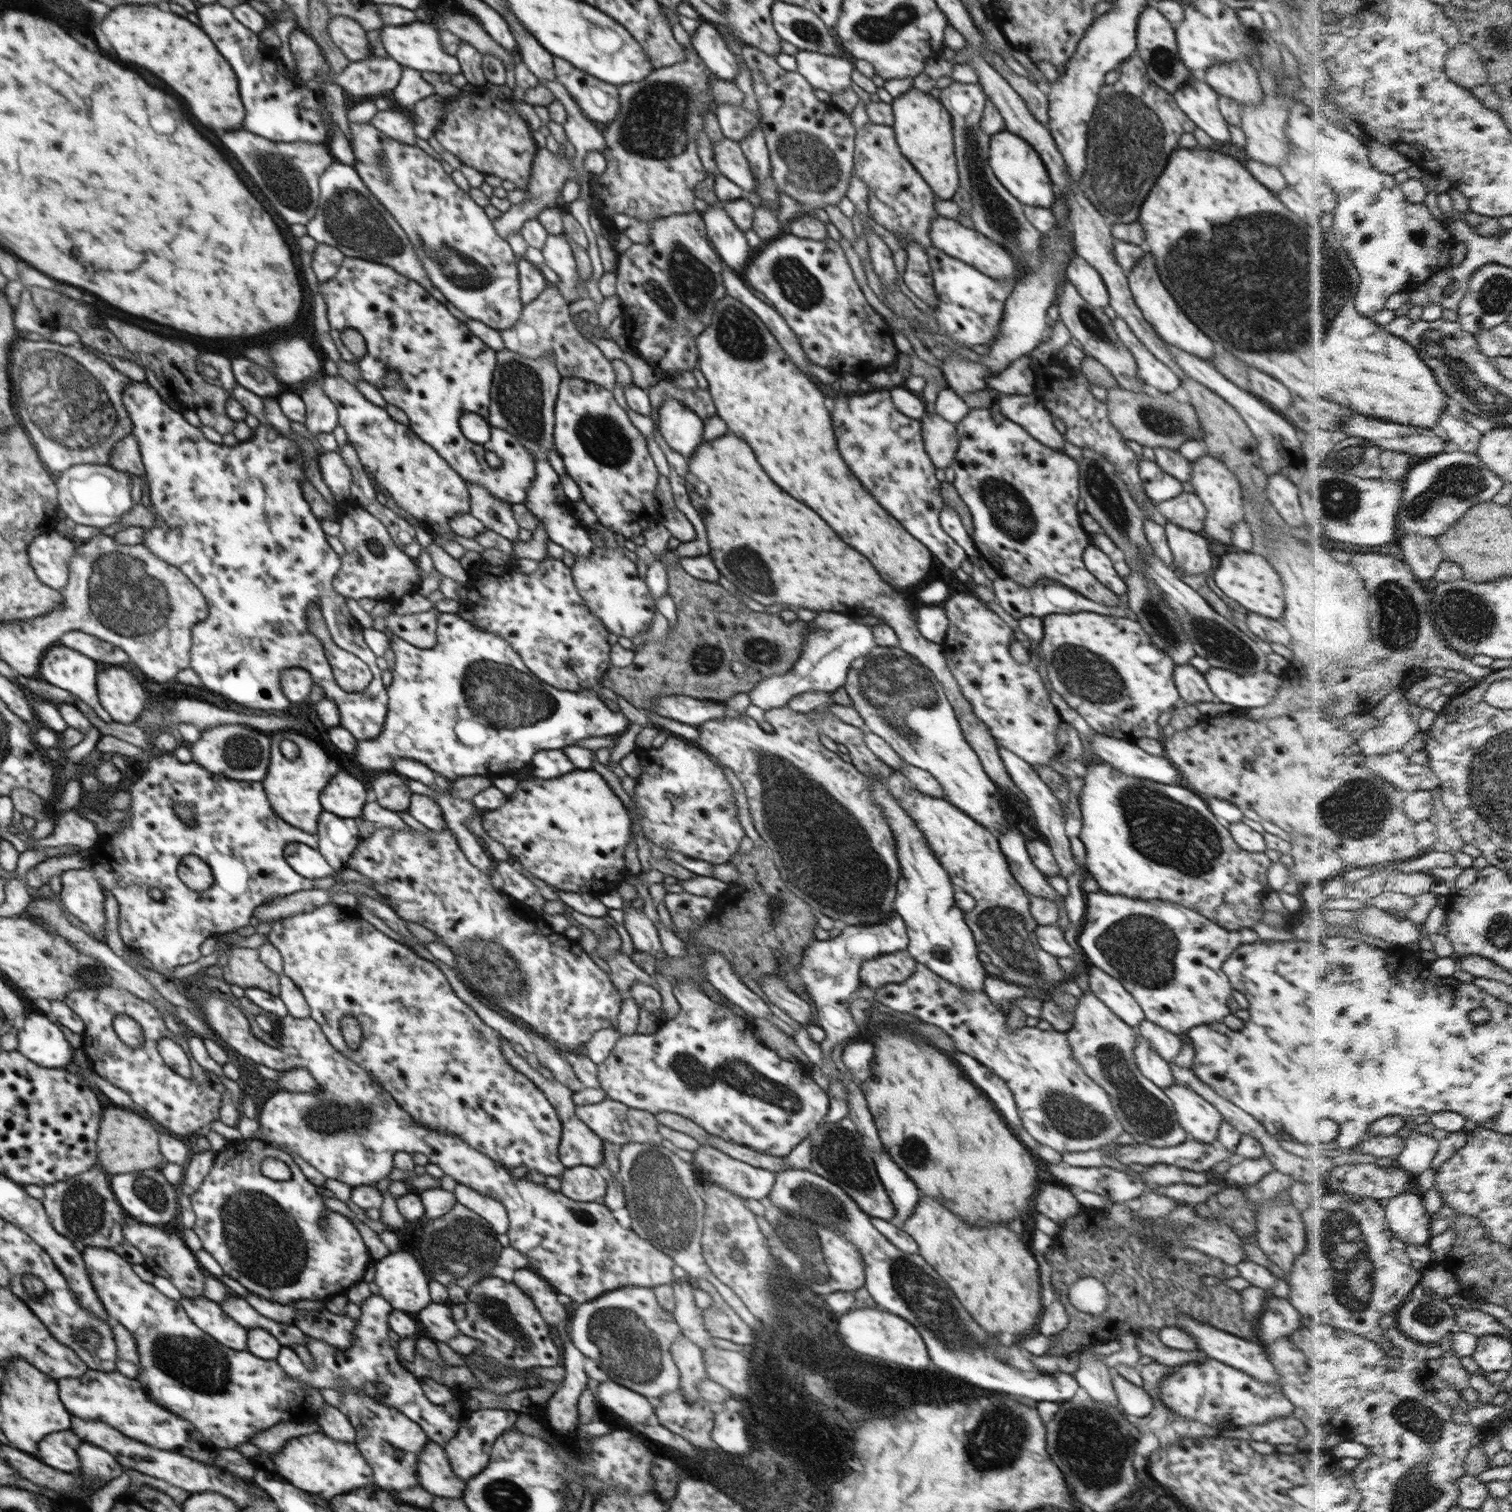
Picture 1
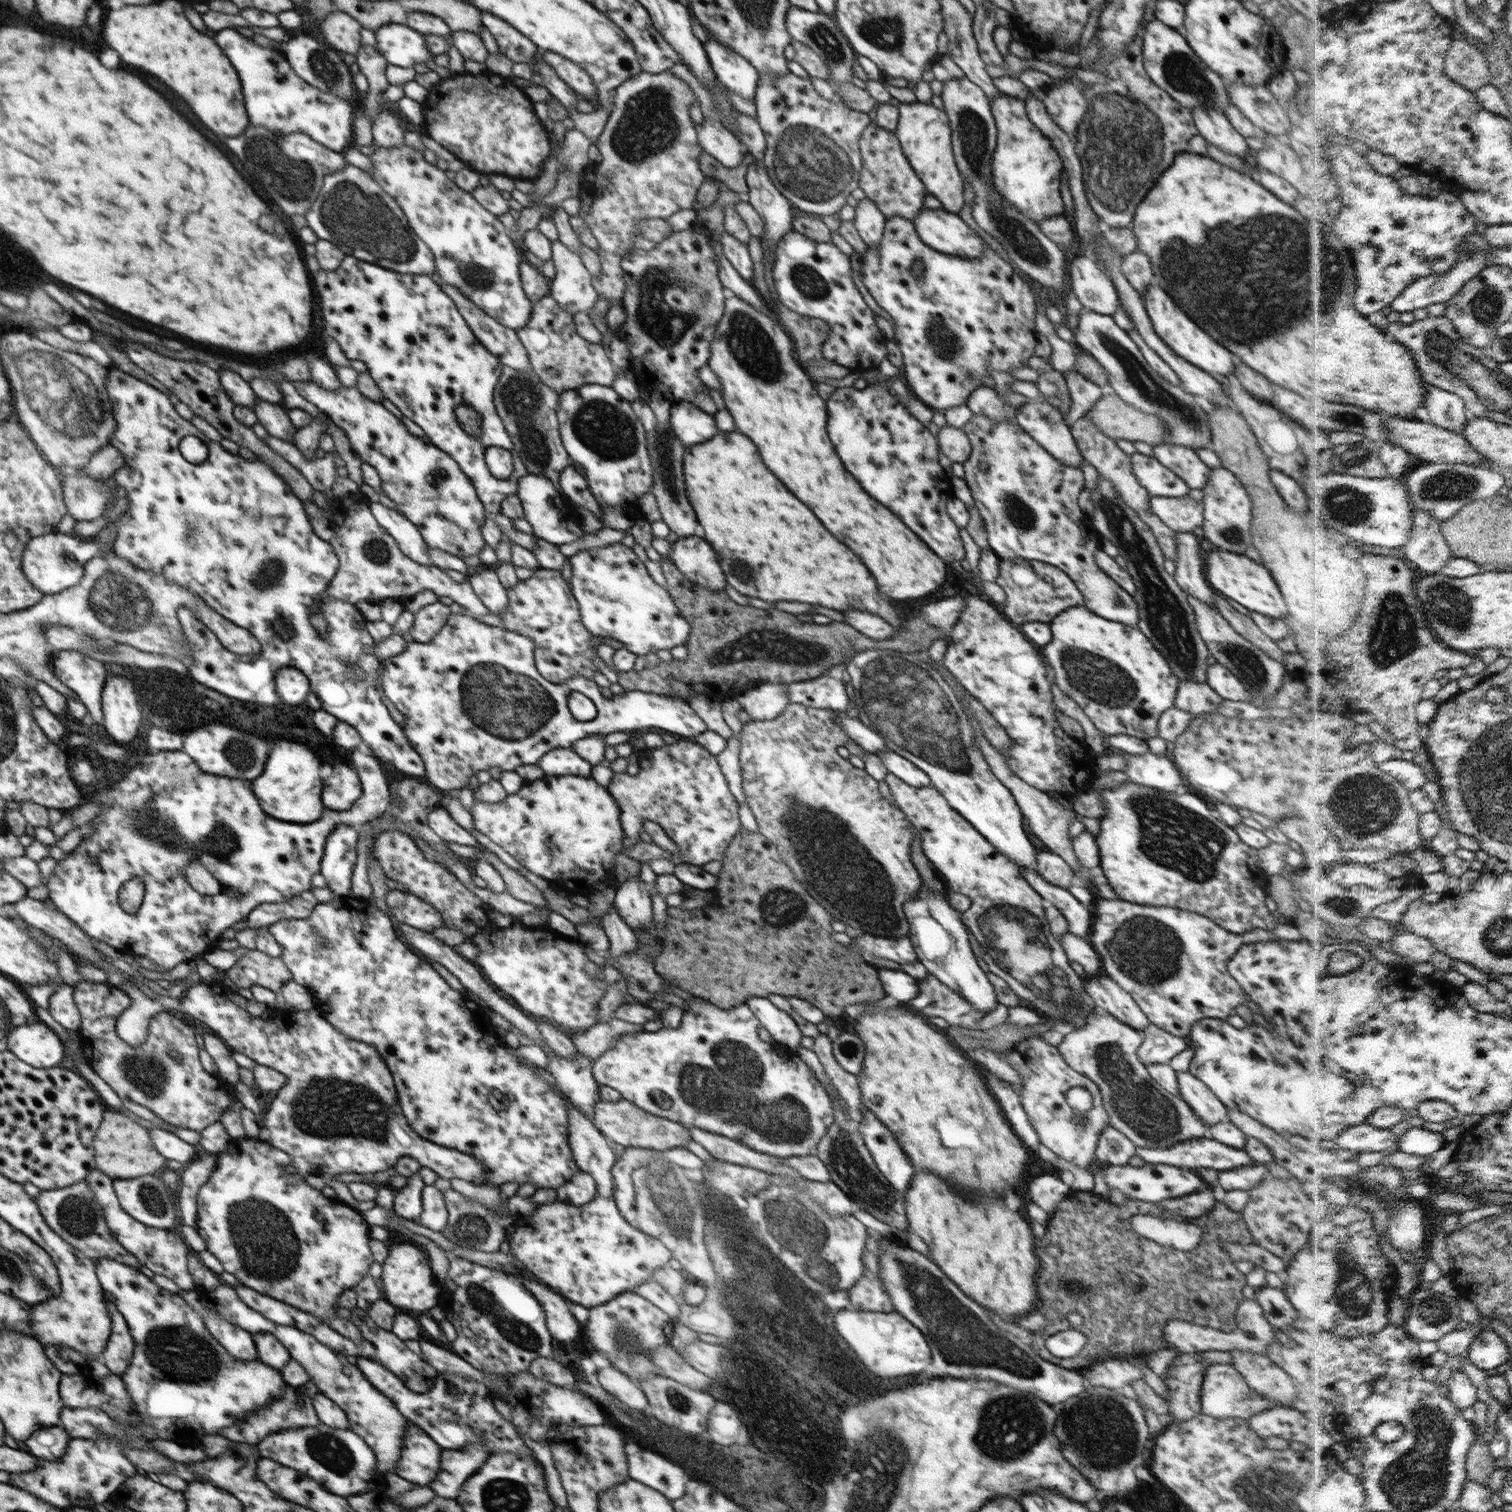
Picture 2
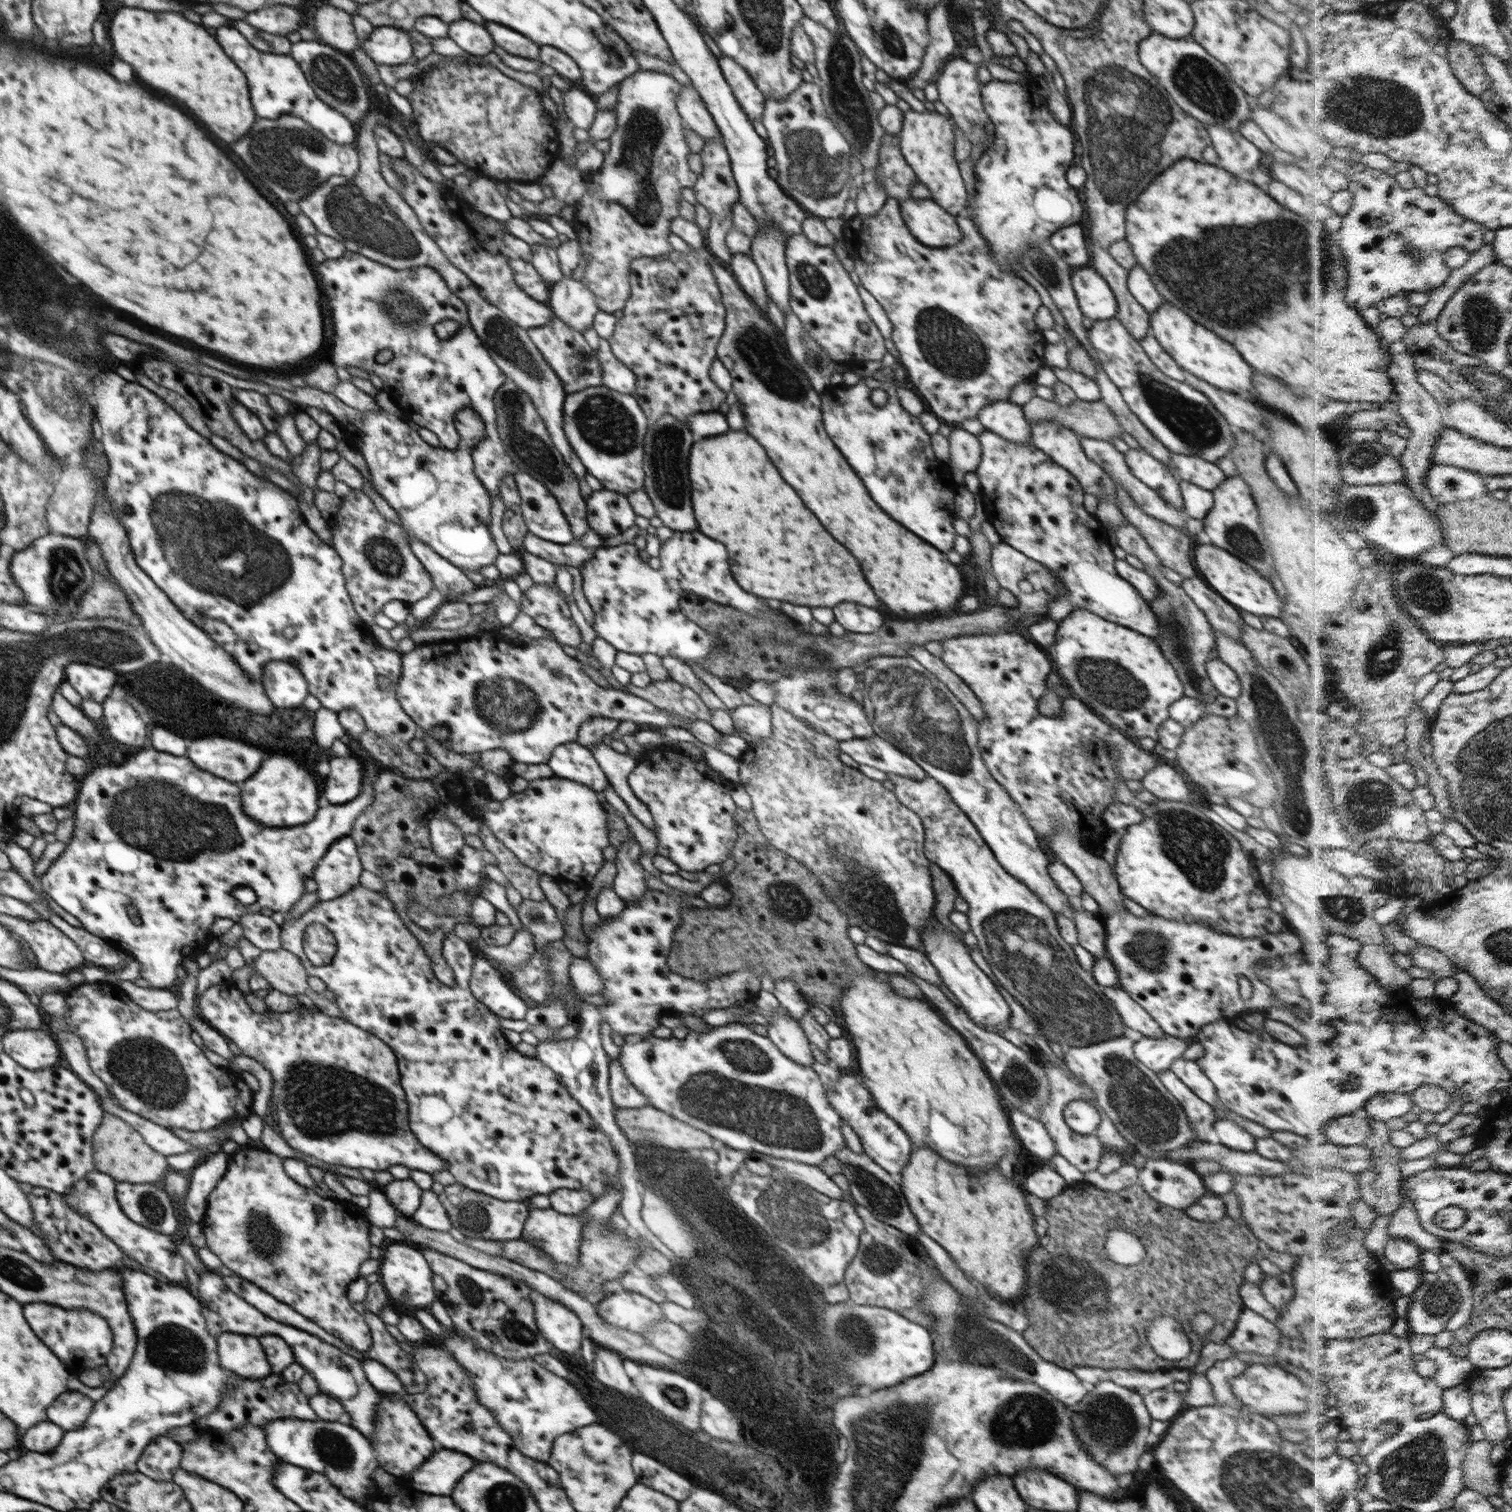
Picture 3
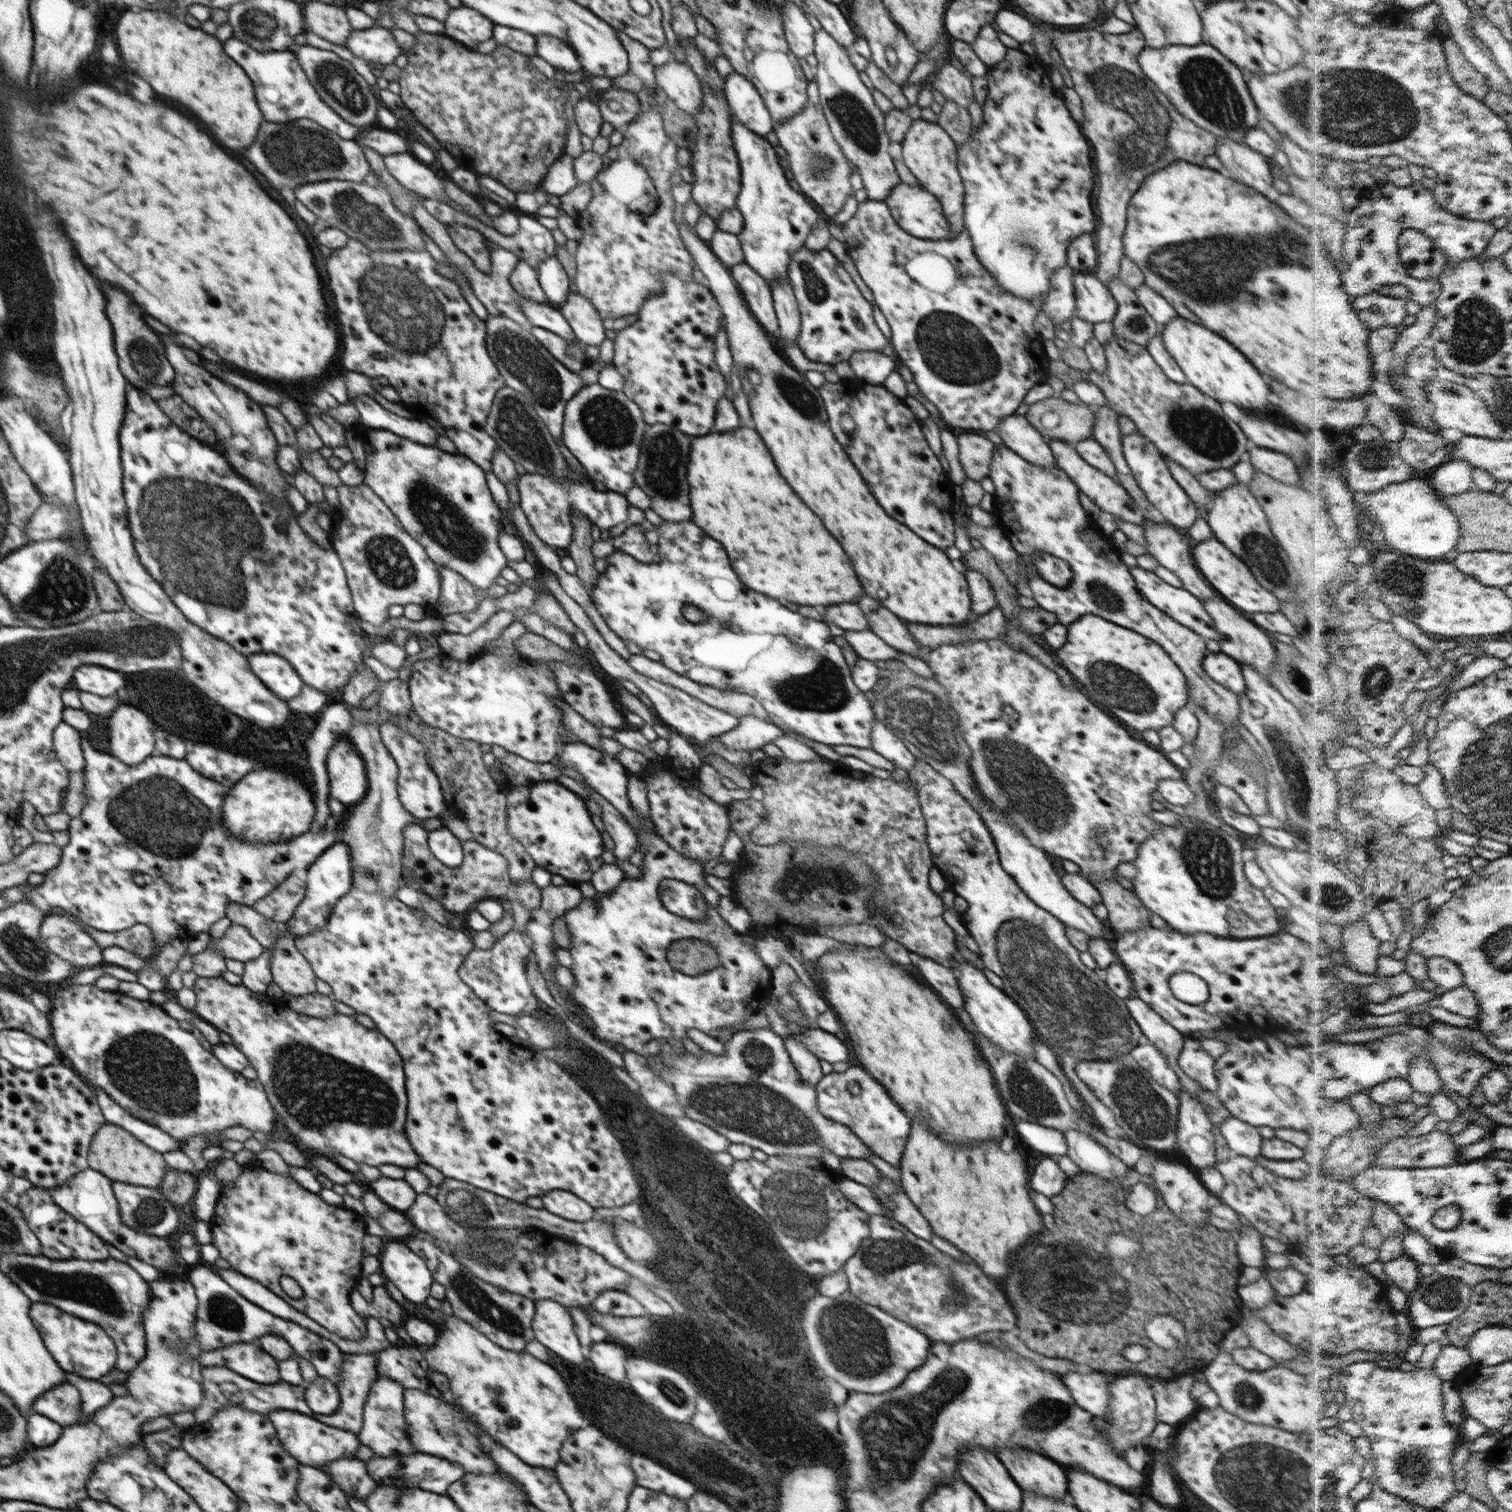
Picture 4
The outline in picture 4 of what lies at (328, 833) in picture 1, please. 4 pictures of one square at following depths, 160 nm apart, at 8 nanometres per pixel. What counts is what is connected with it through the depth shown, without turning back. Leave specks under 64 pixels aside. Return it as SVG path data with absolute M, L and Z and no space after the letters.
M343 841L330 845L318 858L307 868L306 894L302 902L294 909L293 915L285 922L293 936L311 934L327 923L334 905L353 886L352 861L349 846Z

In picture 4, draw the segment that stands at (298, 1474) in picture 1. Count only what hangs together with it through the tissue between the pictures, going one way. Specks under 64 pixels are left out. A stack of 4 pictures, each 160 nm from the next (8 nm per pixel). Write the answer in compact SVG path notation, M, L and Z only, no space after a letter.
M284 1409L272 1411L268 1416L283 1447L302 1465L320 1468L330 1460L338 1460L346 1456L355 1457L356 1450L360 1446L359 1438L353 1432L332 1428L306 1413Z

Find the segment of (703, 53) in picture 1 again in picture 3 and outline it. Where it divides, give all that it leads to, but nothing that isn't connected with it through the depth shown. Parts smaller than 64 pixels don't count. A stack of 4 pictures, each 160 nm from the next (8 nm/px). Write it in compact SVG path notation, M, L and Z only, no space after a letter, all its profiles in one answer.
M726 56L720 57L718 64L726 83L732 89L738 105L746 113L748 119L752 122L762 119L766 99L762 91L756 87L748 71Z

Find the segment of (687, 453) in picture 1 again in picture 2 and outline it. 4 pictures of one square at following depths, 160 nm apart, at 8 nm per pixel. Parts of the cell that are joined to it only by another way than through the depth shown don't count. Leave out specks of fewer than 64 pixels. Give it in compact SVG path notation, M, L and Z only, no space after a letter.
M693 402L671 405L671 423L678 438L685 444L685 448L710 440L720 432L715 418L702 411Z

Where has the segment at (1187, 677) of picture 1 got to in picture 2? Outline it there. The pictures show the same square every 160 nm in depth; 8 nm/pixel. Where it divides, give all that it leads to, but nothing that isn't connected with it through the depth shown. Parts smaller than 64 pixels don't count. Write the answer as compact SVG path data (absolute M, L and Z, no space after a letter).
M1180 680L1173 706L1190 714L1214 713L1223 698L1207 682Z

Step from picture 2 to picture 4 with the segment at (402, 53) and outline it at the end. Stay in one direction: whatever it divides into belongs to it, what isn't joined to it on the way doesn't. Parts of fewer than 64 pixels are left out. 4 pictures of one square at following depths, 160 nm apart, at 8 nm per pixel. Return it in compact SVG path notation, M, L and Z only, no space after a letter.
M382 26L353 30L346 40L345 47L354 56L365 61L380 63L381 67L394 64L398 55L404 52L390 30Z

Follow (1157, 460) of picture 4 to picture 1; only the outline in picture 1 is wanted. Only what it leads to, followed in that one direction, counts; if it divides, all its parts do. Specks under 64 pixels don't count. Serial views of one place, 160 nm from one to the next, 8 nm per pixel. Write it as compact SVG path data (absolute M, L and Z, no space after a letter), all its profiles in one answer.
M1143 456L1139 459L1139 477L1144 492L1154 503L1170 500L1184 492L1183 482L1164 472L1156 461L1148 460Z

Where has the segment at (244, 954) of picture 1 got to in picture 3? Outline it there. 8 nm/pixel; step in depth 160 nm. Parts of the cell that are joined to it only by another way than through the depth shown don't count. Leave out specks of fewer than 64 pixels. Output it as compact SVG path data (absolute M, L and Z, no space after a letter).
M280 947L278 950L262 951L261 955L252 964L245 963L242 968L234 970L231 975L231 981L242 993L249 994L252 992L249 988L249 978L252 973L258 973L260 976L263 976L273 990L278 990L278 992L288 995L306 994L306 996L311 998L315 1007L323 1014L332 1017L342 1017L342 1013L334 1002L328 1000L324 994L318 994L310 989L308 985L309 972L302 965L300 958L285 948Z

